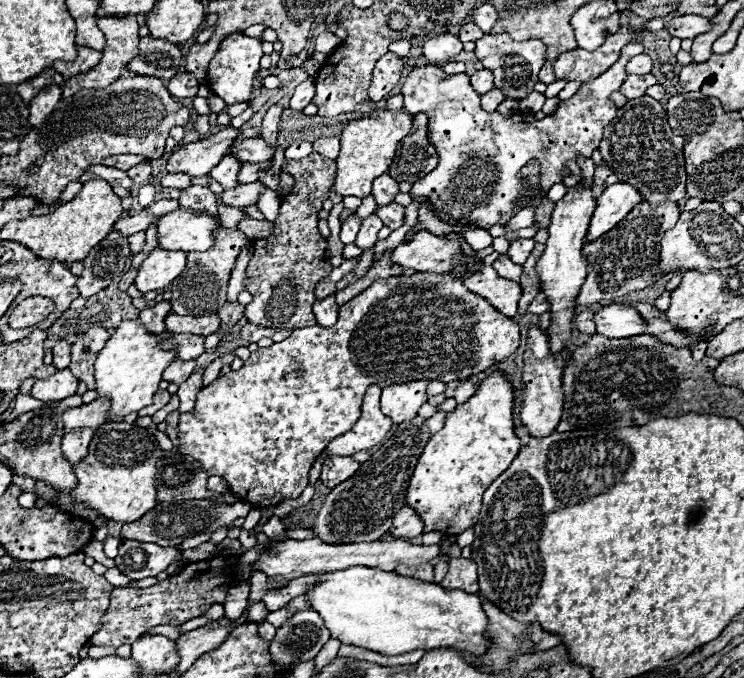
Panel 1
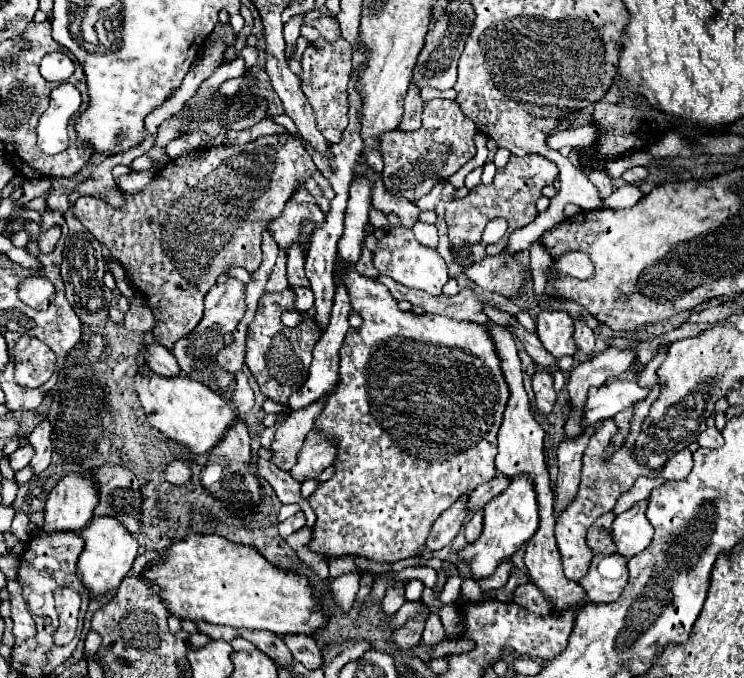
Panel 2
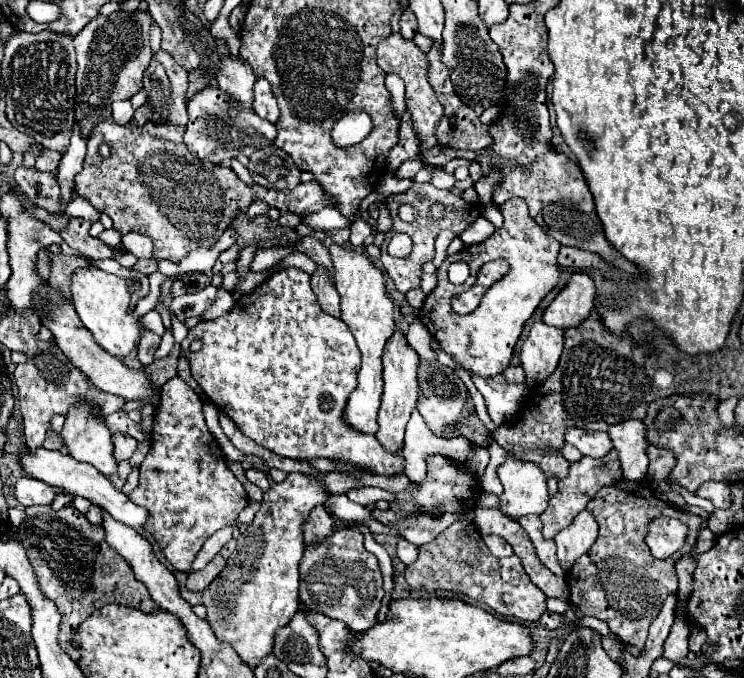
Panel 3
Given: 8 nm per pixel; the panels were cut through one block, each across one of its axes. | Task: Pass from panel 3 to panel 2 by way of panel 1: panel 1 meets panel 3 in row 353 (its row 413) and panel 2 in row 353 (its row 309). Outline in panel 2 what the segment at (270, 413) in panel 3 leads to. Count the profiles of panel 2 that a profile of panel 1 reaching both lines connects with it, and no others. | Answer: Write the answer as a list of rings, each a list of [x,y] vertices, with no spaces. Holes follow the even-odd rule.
[[[350,268],[350,272],[346,272],[344,282],[348,286],[352,310],[364,318],[364,324],[356,330],[348,330],[348,336],[340,348],[338,386],[332,392],[332,396],[328,398],[326,408],[322,410],[322,414],[318,416],[318,420],[314,424],[314,430],[318,430],[324,436],[334,436],[338,440],[338,456],[334,460],[334,466],[336,466],[334,476],[330,480],[322,482],[316,488],[316,492],[310,496],[310,506],[316,512],[316,524],[314,524],[312,540],[308,542],[308,550],[316,552],[322,558],[360,556],[360,558],[368,558],[368,560],[380,562],[380,564],[394,564],[398,560],[418,556],[418,552],[426,546],[426,538],[430,534],[432,524],[446,508],[452,506],[454,500],[458,500],[458,496],[468,492],[468,488],[476,488],[476,484],[484,484],[484,482],[492,480],[492,476],[496,474],[496,468],[494,468],[496,434],[498,434],[498,428],[502,424],[502,412],[506,408],[510,392],[508,392],[508,386],[504,382],[504,376],[500,370],[500,360],[494,352],[494,344],[492,344],[484,326],[456,322],[448,316],[436,316],[436,314],[414,316],[412,312],[402,312],[398,308],[398,302],[392,298],[390,290],[384,284],[360,276],[354,268]],[[460,430],[464,430],[464,434],[466,432],[468,434],[466,434],[466,440],[456,442],[456,434]]]

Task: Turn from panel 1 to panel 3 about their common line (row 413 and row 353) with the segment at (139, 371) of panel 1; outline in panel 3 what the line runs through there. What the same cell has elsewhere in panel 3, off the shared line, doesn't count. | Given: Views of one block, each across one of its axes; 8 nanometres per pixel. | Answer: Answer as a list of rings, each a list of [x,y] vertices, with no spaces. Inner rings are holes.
[[[84,268],[78,270],[72,278],[72,298],[74,308],[82,320],[82,324],[92,332],[94,340],[112,356],[126,358],[132,350],[138,348],[142,328],[138,324],[138,314],[130,310],[132,296],[140,290],[140,282],[130,282],[126,278],[118,278],[114,274],[102,272],[100,268]]]

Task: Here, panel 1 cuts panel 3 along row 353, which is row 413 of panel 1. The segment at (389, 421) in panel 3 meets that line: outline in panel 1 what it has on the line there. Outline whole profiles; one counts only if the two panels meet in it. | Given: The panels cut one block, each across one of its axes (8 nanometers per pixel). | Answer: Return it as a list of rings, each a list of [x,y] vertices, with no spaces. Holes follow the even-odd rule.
[[[412,380],[402,384],[392,384],[382,388],[382,412],[392,418],[394,424],[400,424],[408,418],[414,418],[418,408],[428,400],[426,396],[428,380]]]

